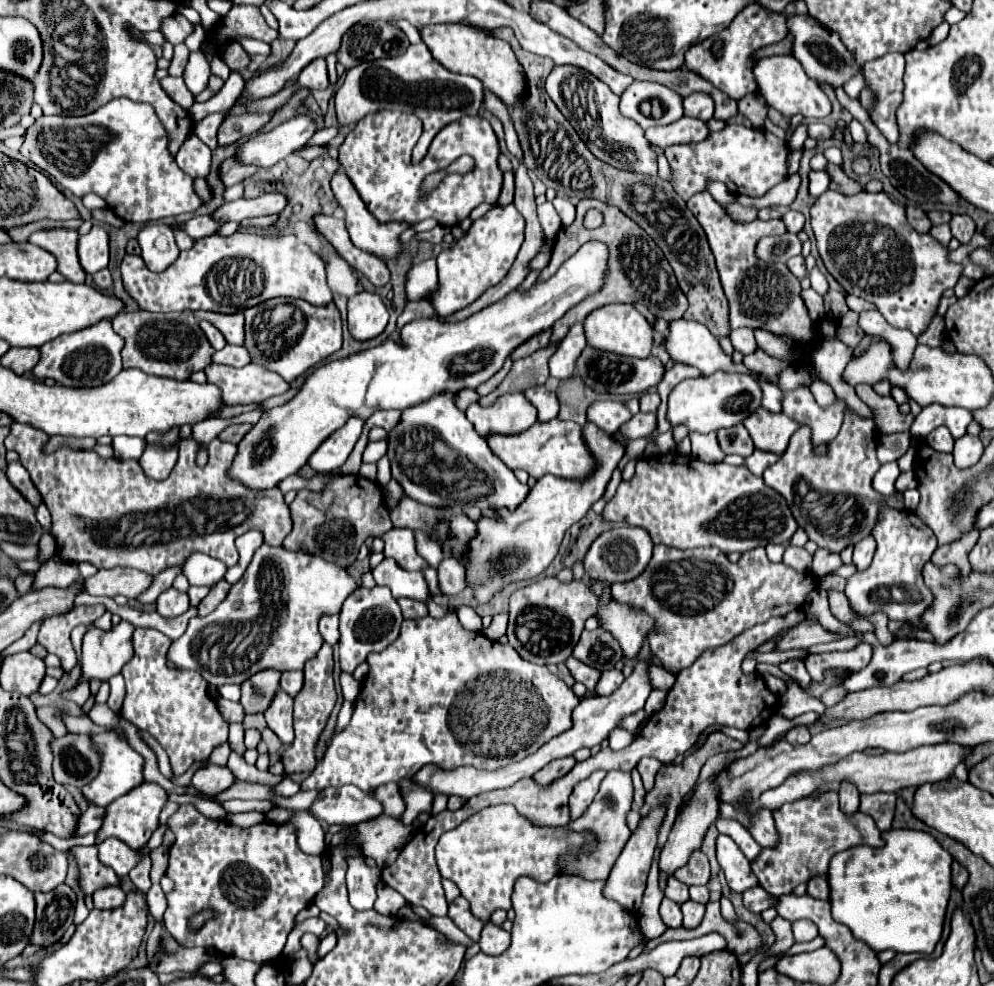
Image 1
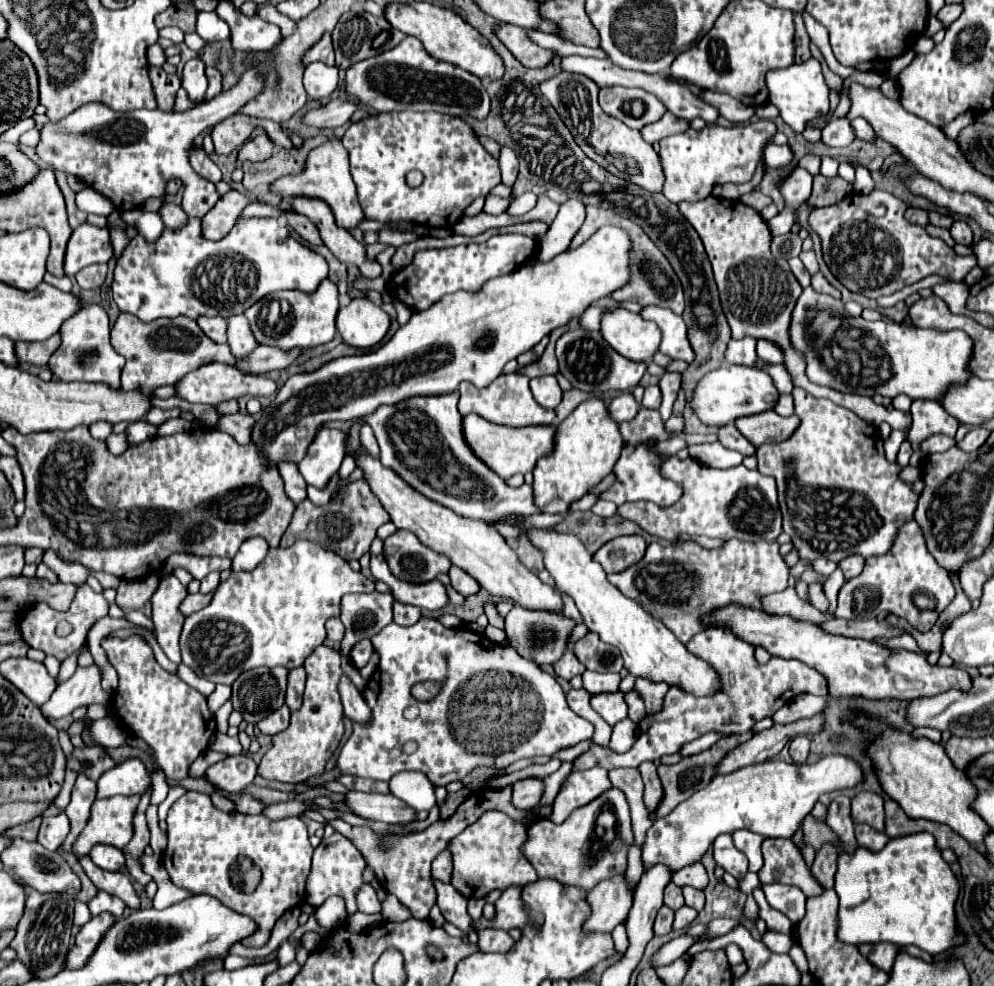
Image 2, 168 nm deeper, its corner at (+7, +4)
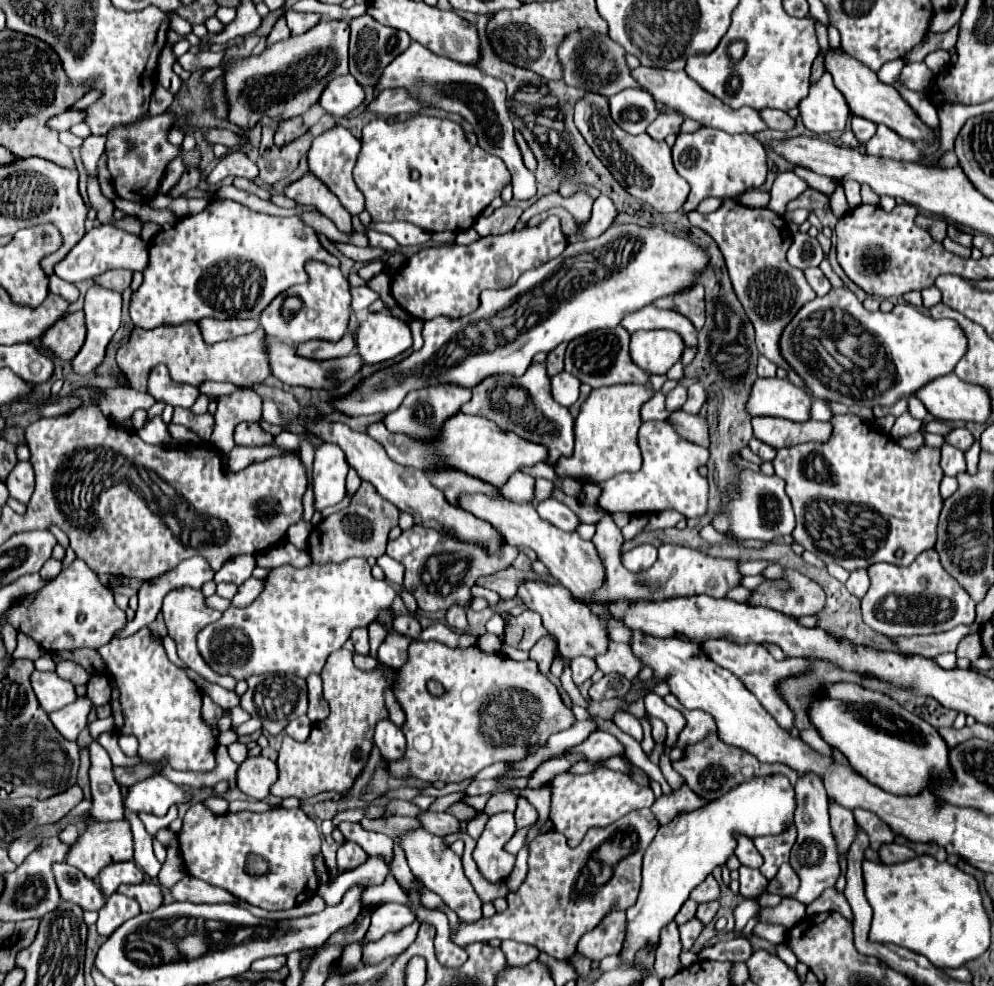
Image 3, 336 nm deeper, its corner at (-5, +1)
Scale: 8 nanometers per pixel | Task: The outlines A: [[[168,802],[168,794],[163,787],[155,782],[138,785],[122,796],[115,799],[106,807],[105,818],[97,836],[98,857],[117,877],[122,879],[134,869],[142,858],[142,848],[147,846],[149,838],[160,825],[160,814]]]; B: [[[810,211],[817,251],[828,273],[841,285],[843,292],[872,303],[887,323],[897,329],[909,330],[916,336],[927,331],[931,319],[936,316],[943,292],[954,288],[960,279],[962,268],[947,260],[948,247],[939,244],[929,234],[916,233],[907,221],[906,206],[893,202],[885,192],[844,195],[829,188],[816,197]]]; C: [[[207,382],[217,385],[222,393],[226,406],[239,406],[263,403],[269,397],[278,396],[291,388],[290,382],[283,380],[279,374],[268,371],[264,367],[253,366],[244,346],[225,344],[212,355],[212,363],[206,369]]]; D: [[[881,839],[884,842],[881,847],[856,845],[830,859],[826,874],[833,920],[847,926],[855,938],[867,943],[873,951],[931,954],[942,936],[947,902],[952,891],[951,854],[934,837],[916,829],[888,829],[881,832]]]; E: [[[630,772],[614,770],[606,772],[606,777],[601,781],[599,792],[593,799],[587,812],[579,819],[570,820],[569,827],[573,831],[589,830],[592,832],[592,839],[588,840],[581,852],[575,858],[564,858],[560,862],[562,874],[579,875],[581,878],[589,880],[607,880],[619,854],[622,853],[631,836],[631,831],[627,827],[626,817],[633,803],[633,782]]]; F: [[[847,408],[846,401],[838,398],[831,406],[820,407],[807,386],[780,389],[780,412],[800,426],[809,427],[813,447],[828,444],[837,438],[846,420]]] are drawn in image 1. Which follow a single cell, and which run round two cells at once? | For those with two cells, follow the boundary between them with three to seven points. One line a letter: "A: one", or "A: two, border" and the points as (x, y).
A: two, border (97, 843), (109, 836), (114, 836), (132, 848), (141, 848)
B: one
C: two, border (212, 362), (238, 367), (249, 362)
D: one
E: one
F: one

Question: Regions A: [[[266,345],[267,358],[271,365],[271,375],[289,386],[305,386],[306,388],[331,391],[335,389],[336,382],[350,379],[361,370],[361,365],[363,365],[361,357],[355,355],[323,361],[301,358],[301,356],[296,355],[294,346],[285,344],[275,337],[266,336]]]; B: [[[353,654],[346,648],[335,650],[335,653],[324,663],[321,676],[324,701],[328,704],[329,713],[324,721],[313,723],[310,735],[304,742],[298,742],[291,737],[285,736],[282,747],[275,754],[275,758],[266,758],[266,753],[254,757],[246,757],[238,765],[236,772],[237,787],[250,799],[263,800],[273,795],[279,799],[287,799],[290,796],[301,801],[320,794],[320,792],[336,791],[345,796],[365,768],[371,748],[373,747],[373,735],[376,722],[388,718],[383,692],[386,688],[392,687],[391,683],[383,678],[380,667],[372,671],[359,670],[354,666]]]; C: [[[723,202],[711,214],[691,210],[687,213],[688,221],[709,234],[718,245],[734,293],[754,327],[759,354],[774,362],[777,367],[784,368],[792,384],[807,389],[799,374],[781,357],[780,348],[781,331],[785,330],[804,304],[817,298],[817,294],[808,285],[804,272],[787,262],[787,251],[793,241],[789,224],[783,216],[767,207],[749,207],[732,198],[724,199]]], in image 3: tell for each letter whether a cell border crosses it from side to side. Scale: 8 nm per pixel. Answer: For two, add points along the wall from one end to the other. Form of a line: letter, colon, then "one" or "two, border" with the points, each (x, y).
A: one
B: two, border (274, 758), (278, 776), (268, 789), (270, 794)
C: one

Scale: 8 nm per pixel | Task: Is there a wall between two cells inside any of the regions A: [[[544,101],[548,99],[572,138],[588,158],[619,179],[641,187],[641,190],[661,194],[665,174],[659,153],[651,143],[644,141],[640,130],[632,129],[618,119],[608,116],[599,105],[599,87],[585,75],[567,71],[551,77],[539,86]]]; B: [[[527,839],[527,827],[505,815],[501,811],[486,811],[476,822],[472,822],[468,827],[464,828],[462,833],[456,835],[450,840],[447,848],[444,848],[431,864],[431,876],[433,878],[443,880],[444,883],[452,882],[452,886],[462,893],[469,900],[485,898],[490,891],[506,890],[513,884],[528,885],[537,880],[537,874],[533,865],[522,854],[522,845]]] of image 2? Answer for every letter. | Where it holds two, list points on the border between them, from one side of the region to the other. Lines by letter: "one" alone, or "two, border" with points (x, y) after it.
A: one
B: two, border (448, 846), (452, 855), (451, 881)

